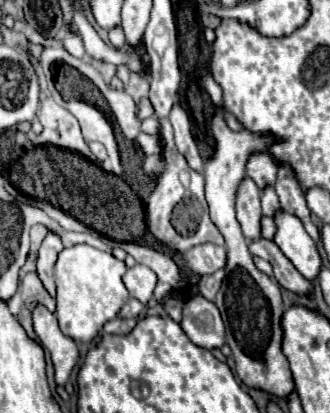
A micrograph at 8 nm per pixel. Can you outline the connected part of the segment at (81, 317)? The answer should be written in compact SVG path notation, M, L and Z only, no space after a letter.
M76 244L60 252L56 262L56 318L64 336L78 342L92 342L102 326L118 316L128 300L128 290L122 282L124 272L124 262L88 244Z

